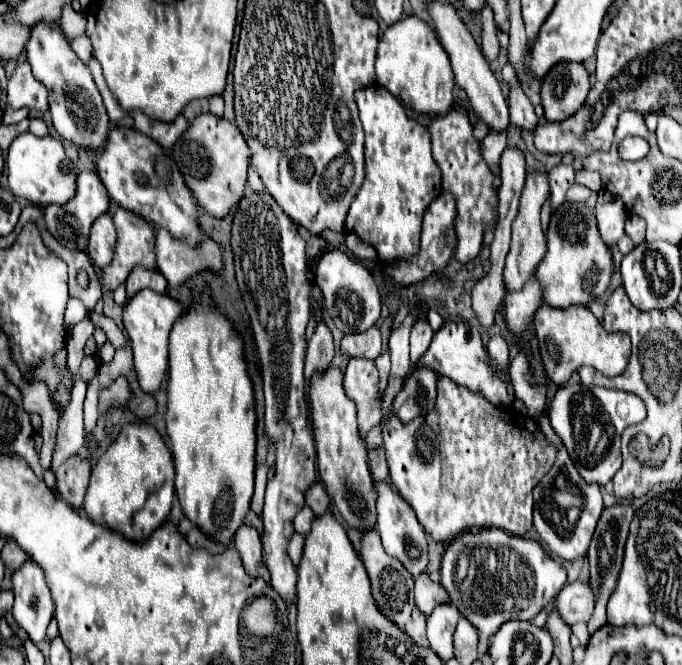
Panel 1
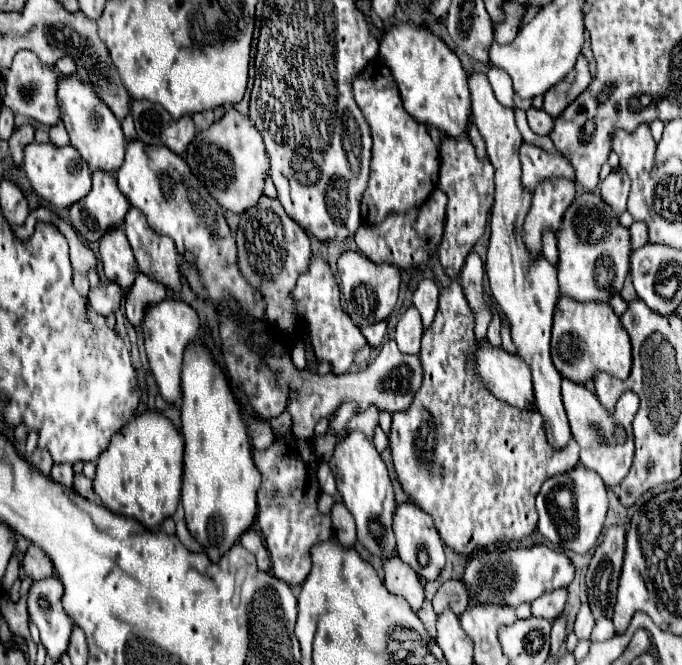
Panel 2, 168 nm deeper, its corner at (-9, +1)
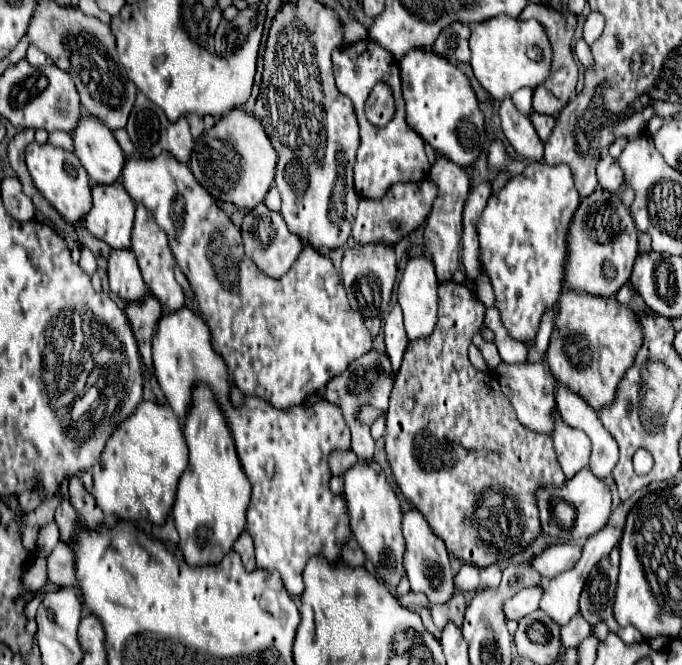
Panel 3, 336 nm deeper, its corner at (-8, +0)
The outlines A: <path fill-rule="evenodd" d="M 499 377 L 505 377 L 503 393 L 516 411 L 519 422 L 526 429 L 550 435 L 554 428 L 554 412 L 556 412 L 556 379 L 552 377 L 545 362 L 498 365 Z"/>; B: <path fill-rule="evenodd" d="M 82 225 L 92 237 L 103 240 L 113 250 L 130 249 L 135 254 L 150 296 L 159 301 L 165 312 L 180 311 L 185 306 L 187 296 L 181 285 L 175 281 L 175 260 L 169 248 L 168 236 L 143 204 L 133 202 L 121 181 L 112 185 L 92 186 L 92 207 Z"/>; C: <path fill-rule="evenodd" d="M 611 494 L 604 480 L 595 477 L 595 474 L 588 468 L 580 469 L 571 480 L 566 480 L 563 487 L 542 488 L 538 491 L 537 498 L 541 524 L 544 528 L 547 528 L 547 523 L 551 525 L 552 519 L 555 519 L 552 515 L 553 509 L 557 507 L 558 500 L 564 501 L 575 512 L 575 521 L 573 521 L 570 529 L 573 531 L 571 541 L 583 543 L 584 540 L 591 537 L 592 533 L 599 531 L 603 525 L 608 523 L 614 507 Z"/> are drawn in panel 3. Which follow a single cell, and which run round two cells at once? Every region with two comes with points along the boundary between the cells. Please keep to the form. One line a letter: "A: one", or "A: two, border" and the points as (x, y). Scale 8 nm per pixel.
A: one
B: two, border (136, 204), (133, 226), (130, 248)
C: one

